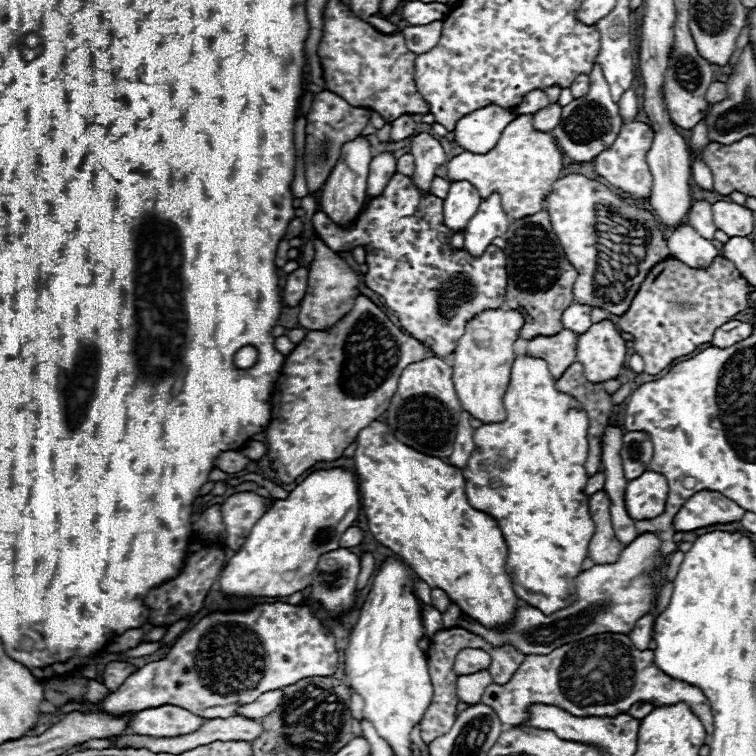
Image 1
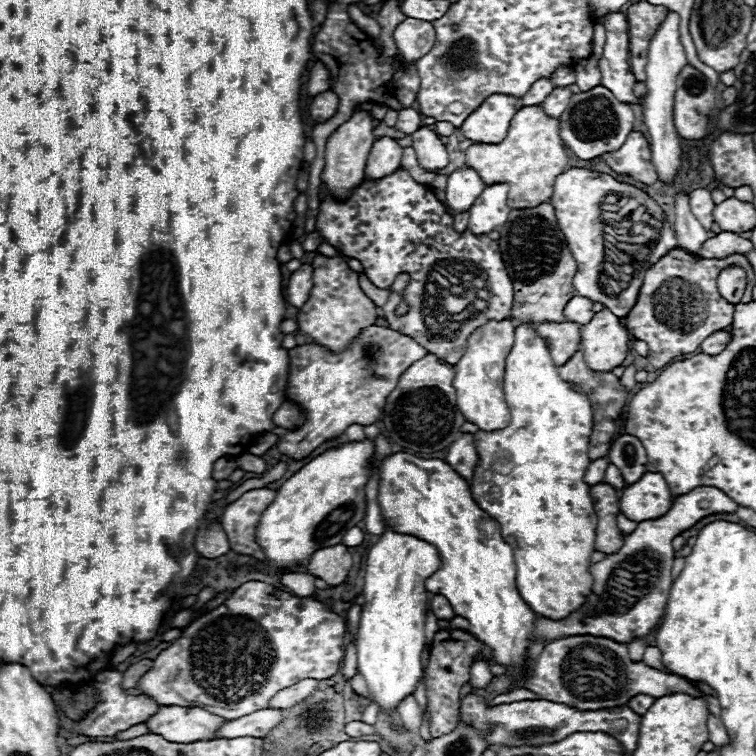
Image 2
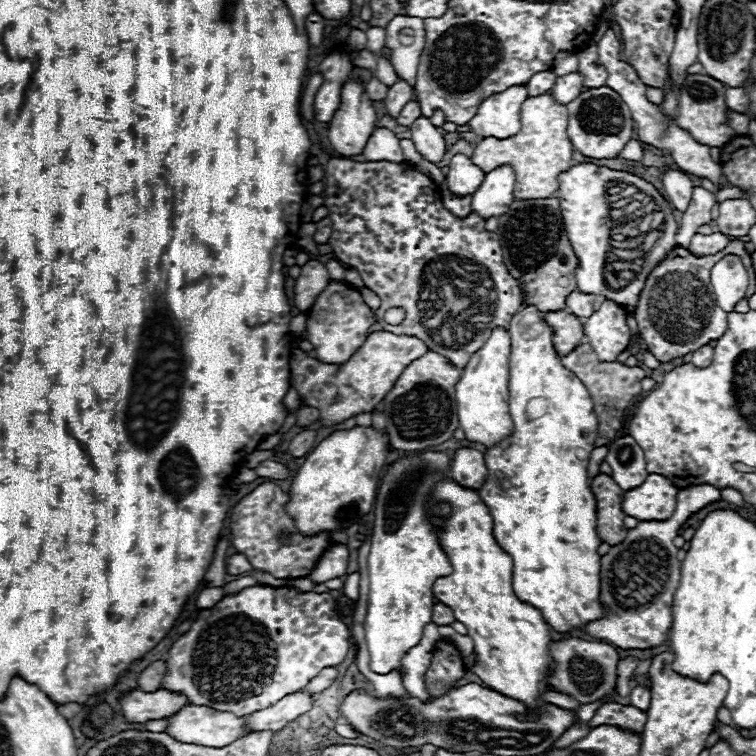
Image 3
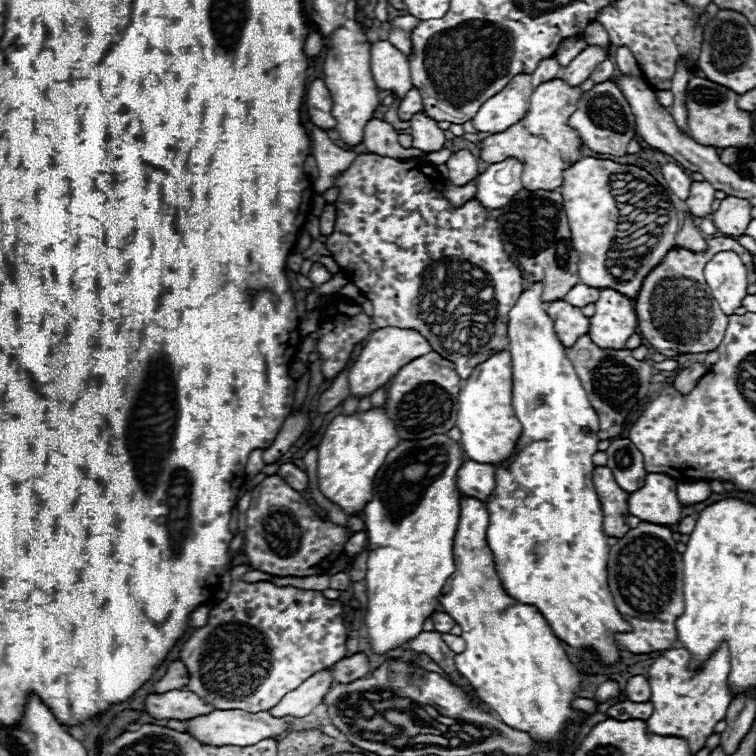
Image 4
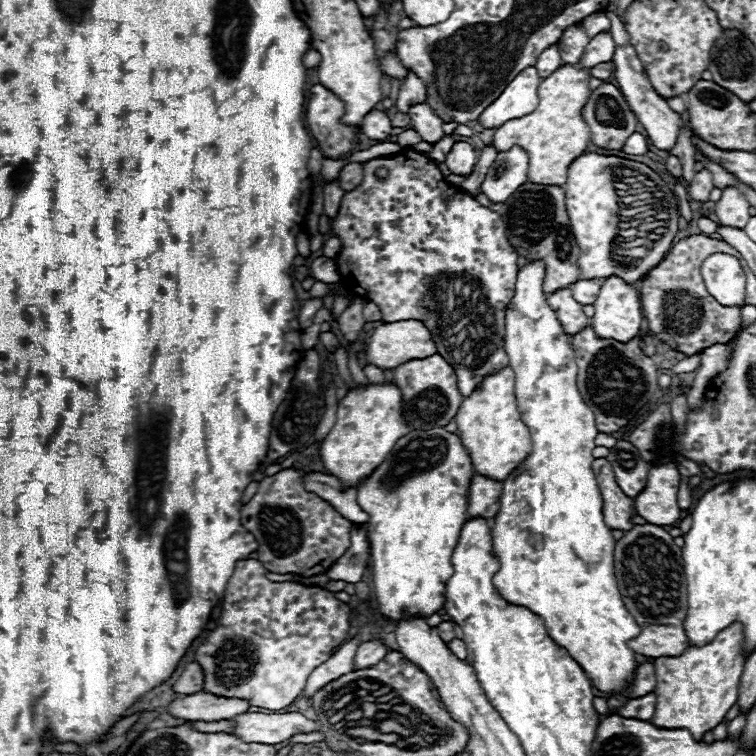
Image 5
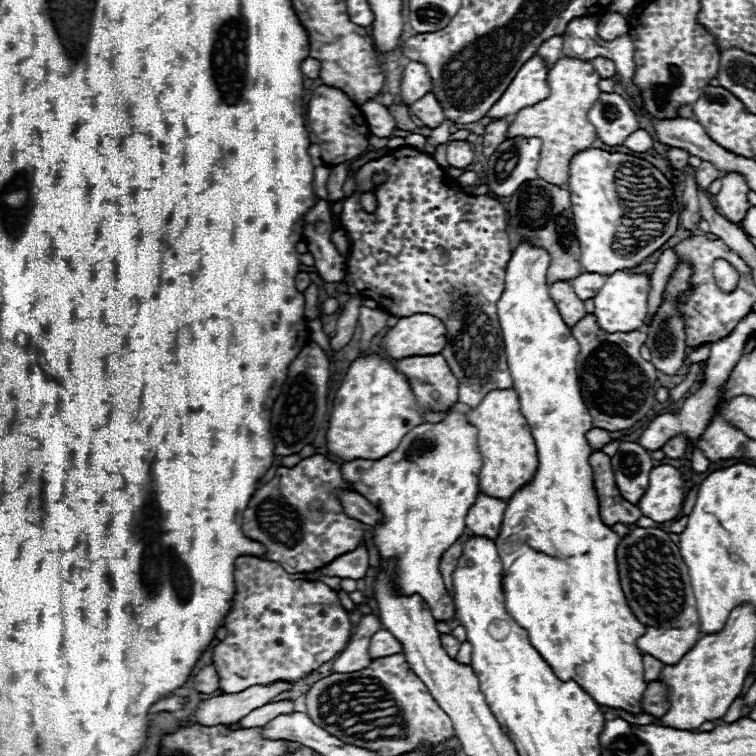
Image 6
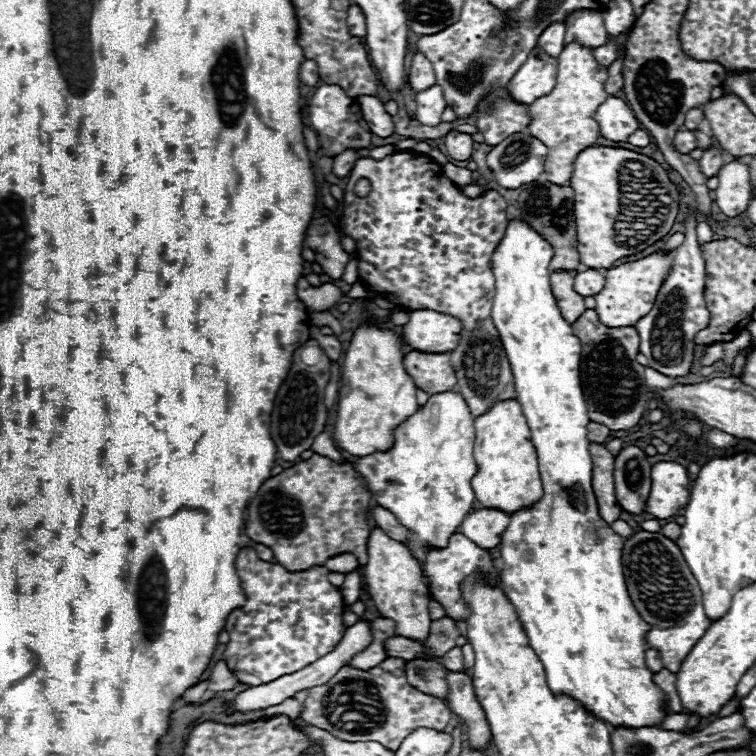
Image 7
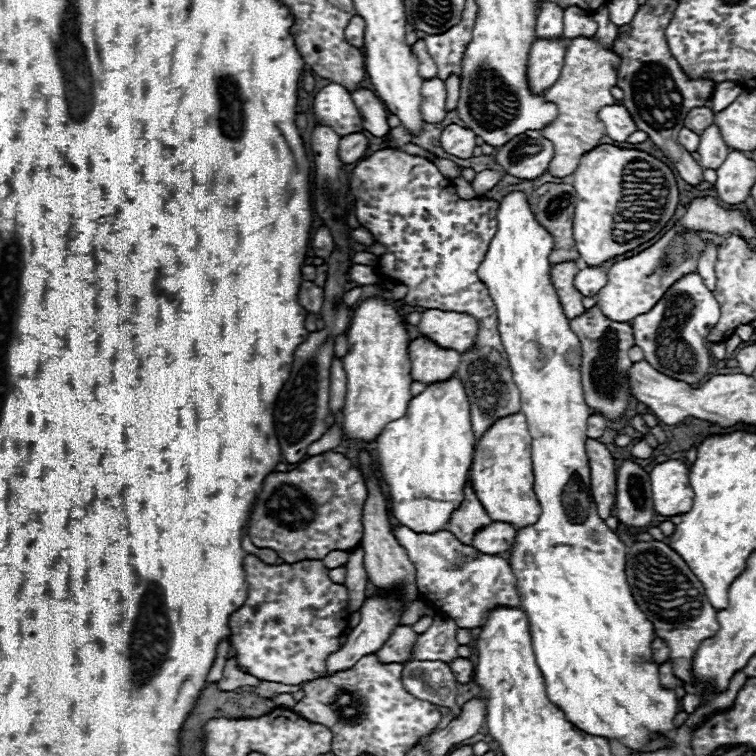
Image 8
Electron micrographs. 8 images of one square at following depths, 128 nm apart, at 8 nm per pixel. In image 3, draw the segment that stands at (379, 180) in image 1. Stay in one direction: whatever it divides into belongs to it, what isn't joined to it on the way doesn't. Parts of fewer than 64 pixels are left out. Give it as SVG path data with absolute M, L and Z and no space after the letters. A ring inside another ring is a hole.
M376 128L364 148L366 160L388 160L388 162L404 162L404 152L398 146L398 138L388 128Z

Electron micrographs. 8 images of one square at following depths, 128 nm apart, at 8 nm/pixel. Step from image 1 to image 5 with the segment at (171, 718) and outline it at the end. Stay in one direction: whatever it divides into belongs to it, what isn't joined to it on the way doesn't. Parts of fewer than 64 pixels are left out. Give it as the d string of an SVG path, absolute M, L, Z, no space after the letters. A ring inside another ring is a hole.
M246 712L234 718L238 722L234 734L244 742L258 744L280 744L290 740L294 734L310 734L322 730L318 722L308 720L300 712L286 714L256 714Z

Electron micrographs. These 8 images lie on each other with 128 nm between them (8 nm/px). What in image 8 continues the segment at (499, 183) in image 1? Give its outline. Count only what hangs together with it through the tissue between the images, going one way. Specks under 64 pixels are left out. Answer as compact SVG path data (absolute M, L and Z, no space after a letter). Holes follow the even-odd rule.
M580 36L570 40L560 78L546 90L546 100L558 104L558 118L540 130L542 136L554 144L554 160L548 168L550 174L560 178L572 174L580 158L600 144L600 138L606 134L606 130L598 120L598 112L606 104L616 104L610 90L616 86L618 66L620 56L612 50L602 48L602 42L598 42L596 38Z

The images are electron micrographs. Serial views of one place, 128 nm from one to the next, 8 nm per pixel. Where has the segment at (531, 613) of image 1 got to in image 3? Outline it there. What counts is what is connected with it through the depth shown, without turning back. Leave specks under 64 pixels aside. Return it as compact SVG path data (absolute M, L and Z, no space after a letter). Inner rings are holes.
M700 484L700 486L690 486L682 488L678 492L678 502L672 518L662 520L662 522L640 522L636 528L628 530L628 536L624 542L616 544L610 548L608 554L602 556L600 564L600 580L602 580L602 590L600 590L600 600L606 606L608 616L590 622L584 626L584 632L598 640L606 640L622 650L628 648L656 648L656 646L640 646L642 642L638 638L630 638L630 612L644 610L652 604L658 604L666 610L670 606L666 600L674 600L674 592L678 590L678 580L680 580L680 560L676 558L676 552L672 552L672 540L678 536L680 526L700 508L704 508L710 502L720 500L720 490L710 486L710 484Z

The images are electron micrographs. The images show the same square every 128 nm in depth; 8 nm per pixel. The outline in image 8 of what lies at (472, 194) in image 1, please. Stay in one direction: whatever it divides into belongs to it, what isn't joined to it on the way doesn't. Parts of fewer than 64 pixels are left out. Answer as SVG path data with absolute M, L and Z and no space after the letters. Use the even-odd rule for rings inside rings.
M450 124L442 130L440 136L440 144L442 148L458 158L470 158L474 148L476 148L476 134L464 126L458 124Z

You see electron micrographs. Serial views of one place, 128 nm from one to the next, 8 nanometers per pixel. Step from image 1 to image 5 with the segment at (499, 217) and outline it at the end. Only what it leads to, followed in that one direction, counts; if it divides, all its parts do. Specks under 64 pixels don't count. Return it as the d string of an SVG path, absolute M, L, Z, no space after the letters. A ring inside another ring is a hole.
M514 146L506 152L498 152L482 182L482 192L492 202L506 202L520 184L528 182L528 168L530 156L524 148Z

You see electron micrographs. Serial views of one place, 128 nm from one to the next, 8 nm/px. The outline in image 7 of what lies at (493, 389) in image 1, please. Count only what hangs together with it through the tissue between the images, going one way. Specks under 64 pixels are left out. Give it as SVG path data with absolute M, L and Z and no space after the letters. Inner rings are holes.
M516 400L498 402L490 412L474 420L474 460L478 472L472 478L476 500L484 508L514 514L522 508L532 508L542 498L542 482L538 474L538 458L530 440L530 428Z

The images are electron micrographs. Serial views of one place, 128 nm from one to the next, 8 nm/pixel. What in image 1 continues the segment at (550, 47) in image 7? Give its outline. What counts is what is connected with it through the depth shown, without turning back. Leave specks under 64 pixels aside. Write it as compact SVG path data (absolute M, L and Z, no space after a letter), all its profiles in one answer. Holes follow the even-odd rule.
M534 90L534 92L528 92L524 98L522 98L522 104L518 104L514 108L516 114L534 114L538 112L540 108L546 108L548 106L548 96L544 90Z

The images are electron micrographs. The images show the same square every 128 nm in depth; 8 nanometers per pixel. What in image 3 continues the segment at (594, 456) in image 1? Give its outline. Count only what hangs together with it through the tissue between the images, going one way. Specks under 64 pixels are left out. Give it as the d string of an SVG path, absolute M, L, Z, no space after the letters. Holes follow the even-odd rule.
M580 344L578 348L574 348L568 356L562 358L562 364L566 368L570 368L570 372L574 372L580 378L580 382L586 386L586 390L590 392L596 414L598 414L598 422L600 422L596 446L606 446L608 442L612 442L616 438L618 430L622 428L622 418L624 418L626 408L642 392L640 380L646 378L644 368L640 368L640 366L630 368L622 362L598 362L598 356L594 356L594 350L590 348L590 344Z

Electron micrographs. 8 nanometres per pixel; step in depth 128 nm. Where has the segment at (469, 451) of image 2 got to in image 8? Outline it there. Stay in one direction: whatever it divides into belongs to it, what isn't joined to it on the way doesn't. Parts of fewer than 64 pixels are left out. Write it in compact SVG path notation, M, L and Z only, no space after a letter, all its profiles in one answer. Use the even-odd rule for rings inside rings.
M492 522L474 536L474 548L478 548L478 552L490 552L490 556L496 556L512 548L514 536L514 526L506 522Z

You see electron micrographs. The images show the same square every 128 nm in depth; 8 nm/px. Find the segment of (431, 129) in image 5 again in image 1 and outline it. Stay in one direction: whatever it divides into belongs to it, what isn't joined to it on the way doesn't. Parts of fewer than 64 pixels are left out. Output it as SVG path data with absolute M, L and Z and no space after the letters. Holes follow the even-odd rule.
M428 132L416 134L412 138L412 150L410 152L412 152L414 164L416 164L412 180L414 180L414 184L420 190L428 192L430 190L430 182L436 176L434 174L436 168L440 168L448 160L448 156L446 156L442 144Z

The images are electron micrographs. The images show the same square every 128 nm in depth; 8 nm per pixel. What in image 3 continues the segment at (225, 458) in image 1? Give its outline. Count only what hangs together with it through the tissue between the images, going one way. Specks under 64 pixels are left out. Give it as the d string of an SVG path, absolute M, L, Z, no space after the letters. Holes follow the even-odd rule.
M272 460L262 462L256 468L256 472L258 472L258 476L270 478L270 480L286 480L286 478L290 478L290 470L284 464L278 464L278 462L272 462Z

